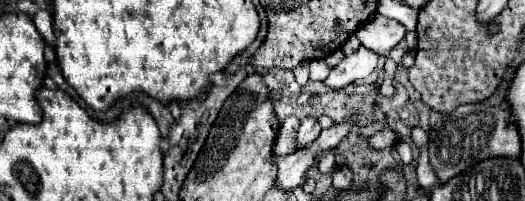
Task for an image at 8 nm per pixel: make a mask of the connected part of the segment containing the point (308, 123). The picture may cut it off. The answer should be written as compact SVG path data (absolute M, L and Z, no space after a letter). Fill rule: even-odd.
M315 117L303 119L303 123L297 131L297 149L305 149L307 145L311 145L319 137L319 133L321 133L321 127Z

